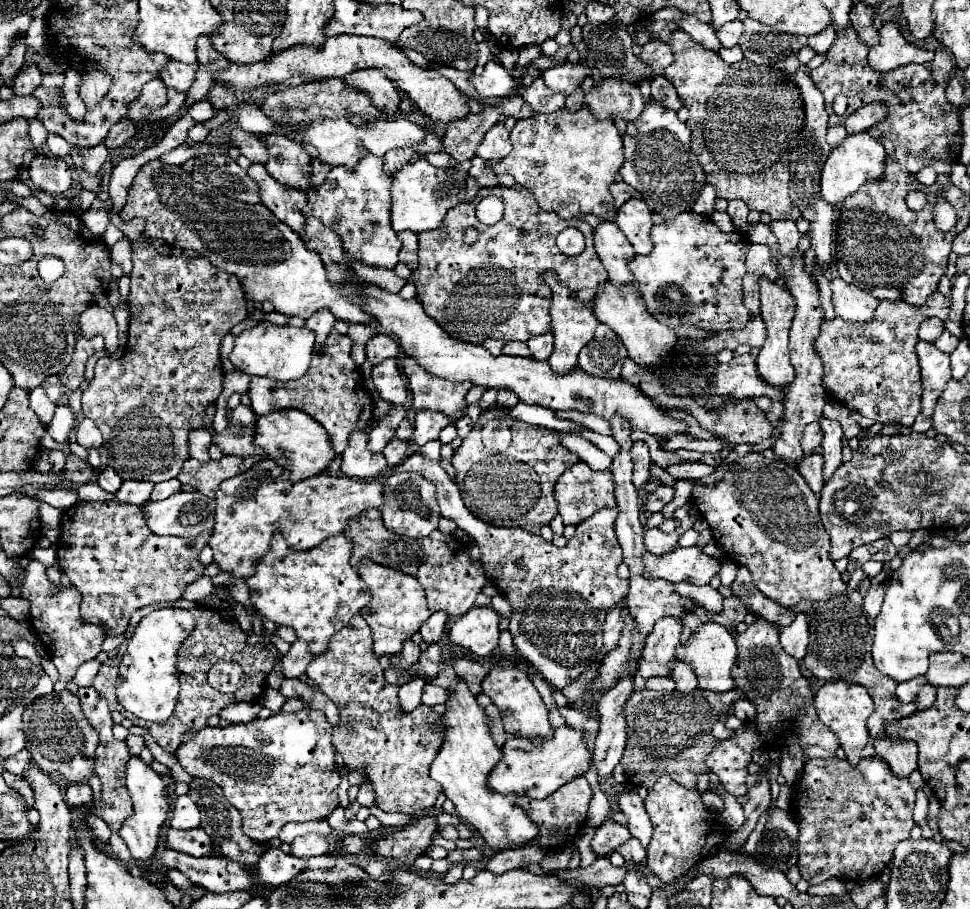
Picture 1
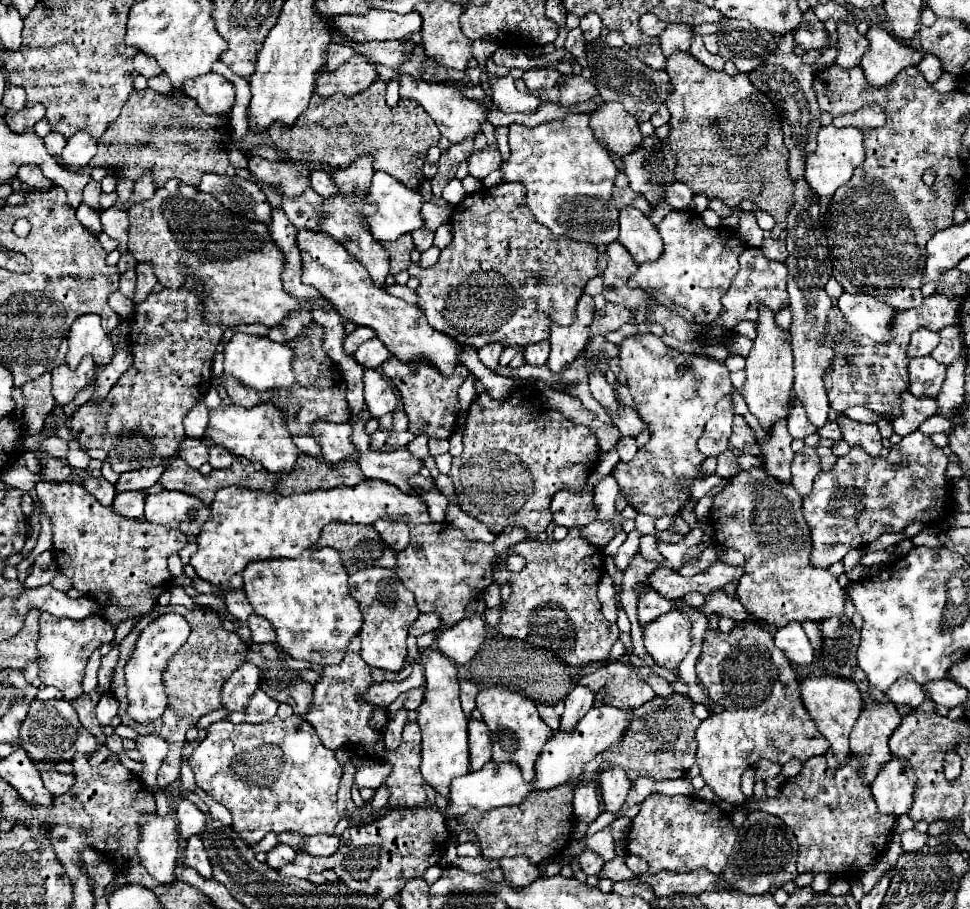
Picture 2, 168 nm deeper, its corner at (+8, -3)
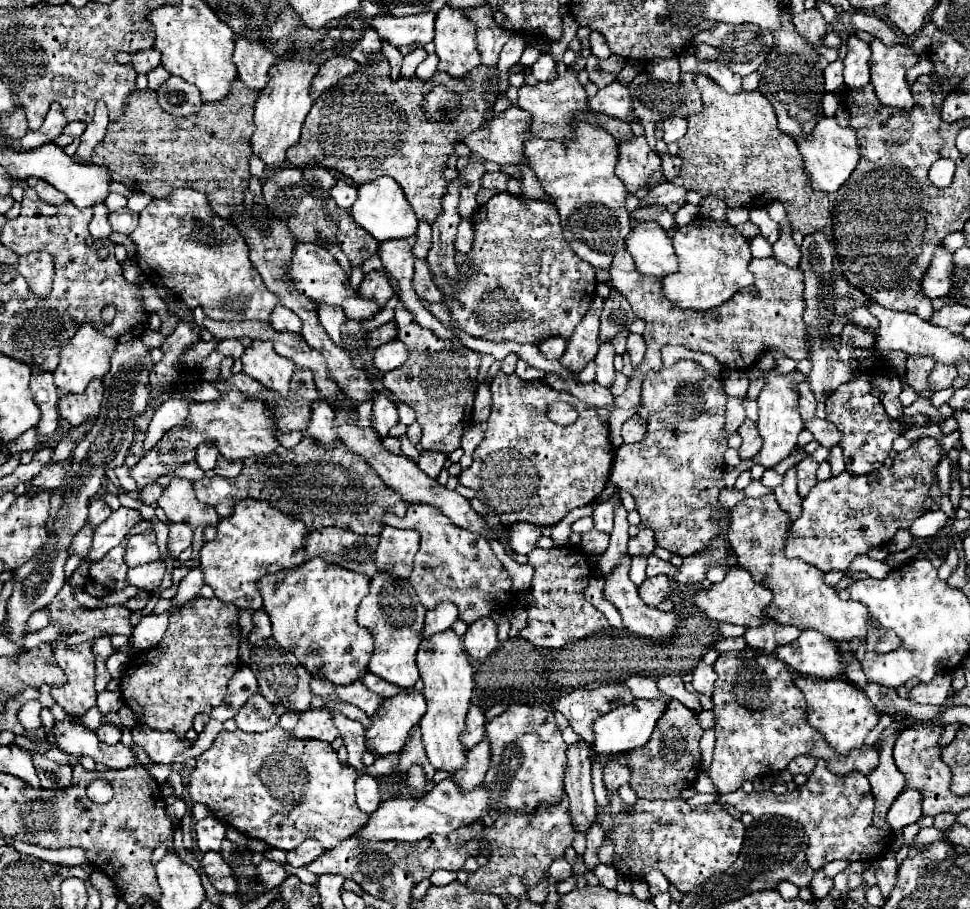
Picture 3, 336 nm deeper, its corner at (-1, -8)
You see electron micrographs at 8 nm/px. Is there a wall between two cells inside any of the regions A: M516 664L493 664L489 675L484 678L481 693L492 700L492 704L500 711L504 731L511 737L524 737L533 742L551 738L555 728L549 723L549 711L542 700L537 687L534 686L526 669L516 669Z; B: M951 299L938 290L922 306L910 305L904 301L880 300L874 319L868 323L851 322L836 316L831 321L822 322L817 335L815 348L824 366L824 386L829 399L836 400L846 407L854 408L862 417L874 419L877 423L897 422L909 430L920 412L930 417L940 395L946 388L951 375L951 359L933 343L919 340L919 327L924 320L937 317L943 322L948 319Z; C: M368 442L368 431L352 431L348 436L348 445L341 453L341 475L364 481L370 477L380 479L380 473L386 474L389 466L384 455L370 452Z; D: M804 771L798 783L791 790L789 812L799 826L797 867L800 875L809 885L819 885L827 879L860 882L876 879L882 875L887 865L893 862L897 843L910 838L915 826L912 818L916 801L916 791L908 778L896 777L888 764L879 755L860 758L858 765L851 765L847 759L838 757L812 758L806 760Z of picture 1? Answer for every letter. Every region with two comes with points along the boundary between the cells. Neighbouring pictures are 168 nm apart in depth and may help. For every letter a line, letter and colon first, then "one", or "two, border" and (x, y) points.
A: one
B: two, border (918, 339), (915, 344), (915, 352), (919, 365), (922, 410)
C: one
D: one

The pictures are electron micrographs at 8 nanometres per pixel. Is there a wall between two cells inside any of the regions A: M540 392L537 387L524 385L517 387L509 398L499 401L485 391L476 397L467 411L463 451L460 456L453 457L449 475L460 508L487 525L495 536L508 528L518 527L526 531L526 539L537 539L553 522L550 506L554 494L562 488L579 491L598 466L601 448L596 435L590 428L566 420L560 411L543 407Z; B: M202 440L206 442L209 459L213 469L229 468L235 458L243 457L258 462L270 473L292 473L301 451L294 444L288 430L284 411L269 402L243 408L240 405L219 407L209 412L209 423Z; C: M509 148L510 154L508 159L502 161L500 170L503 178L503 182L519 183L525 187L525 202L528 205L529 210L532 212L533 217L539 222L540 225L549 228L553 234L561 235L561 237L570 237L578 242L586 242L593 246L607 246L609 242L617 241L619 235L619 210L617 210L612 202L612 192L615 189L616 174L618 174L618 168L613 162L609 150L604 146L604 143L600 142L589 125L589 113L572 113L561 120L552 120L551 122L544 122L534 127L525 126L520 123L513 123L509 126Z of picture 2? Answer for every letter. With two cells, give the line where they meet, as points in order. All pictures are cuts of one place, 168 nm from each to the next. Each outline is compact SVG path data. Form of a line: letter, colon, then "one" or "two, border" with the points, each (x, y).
A: one
B: two, border (207, 445), (223, 445), (236, 457)
C: one

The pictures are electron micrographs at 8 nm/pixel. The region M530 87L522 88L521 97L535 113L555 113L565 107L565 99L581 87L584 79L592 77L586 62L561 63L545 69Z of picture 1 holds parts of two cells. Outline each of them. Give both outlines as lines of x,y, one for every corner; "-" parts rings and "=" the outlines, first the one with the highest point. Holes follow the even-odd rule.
565,60
565,63
550,67
550,69
545,69
541,73
547,87
566,97
572,95
576,89
581,87
584,79
592,77
593,74
586,62
575,63
568,62
568,60
=
542,76
534,79
530,87
522,88
521,97
535,113
555,113
565,107
566,96
547,87

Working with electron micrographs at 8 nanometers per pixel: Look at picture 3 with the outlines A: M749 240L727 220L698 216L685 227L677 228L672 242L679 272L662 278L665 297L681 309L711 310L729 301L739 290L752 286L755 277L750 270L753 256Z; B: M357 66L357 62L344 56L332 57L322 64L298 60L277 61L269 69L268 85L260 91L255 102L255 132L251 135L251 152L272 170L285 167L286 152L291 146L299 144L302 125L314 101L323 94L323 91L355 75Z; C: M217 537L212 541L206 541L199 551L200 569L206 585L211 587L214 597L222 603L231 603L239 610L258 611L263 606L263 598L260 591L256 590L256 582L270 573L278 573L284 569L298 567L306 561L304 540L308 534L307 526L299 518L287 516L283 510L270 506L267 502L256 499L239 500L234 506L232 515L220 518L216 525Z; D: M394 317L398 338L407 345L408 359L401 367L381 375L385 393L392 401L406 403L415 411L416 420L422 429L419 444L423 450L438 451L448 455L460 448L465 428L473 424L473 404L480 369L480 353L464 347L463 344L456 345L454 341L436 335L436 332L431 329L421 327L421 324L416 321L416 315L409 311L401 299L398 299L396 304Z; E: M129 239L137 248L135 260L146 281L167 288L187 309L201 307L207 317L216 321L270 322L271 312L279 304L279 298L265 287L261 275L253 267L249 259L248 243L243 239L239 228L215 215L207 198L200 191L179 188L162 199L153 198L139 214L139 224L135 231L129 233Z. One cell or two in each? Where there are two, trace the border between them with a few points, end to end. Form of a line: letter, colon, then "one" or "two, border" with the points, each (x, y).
A: one
B: two, border (320, 64), (311, 79), (308, 90), (308, 96), (313, 101)
C: one
D: one
E: one

